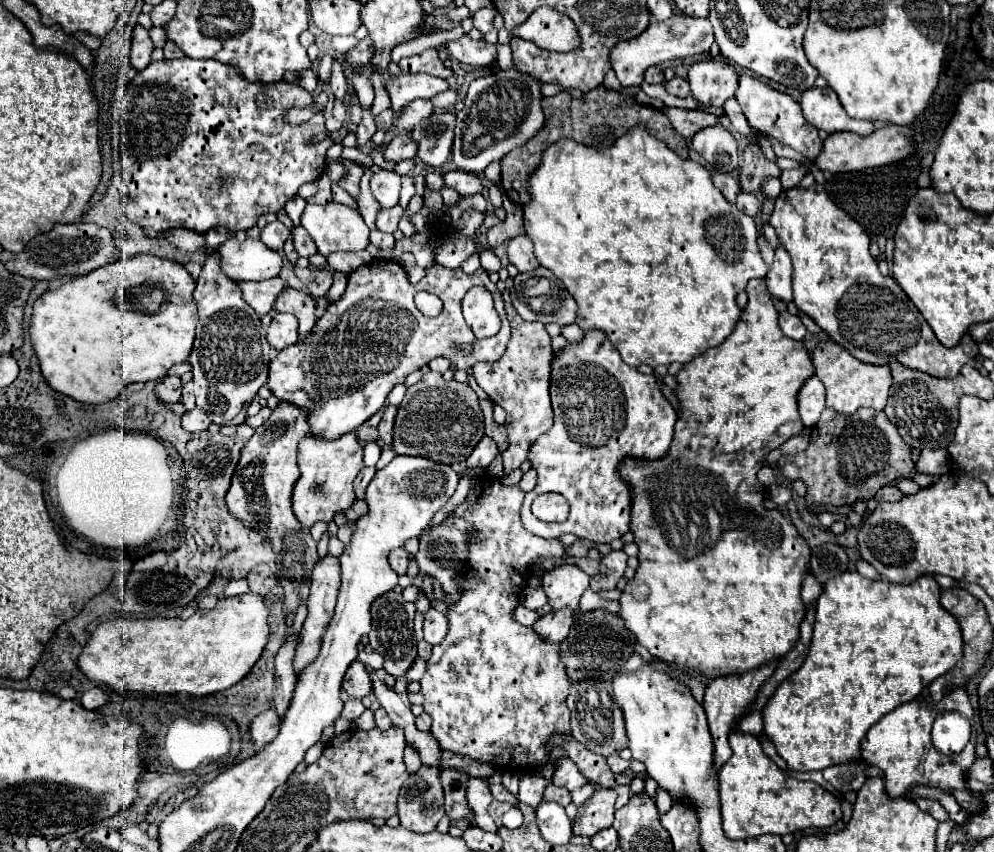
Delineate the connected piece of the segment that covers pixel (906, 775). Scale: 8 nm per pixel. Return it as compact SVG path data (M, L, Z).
M964 686L952 690L952 694L944 696L940 702L930 704L930 706L922 704L918 700L906 702L906 704L898 706L896 710L892 710L890 714L886 714L884 718L880 718L880 722L876 722L864 736L864 742L860 746L862 758L868 764L878 766L884 772L884 780L886 780L884 786L886 786L888 798L892 798L892 800L908 798L916 786L936 788L936 790L942 790L944 794L952 794L952 790L966 790L966 786L964 786L966 774L968 774L972 762L978 758L976 740L970 742L964 752L952 754L952 756L944 756L938 750L934 750L932 736L930 736L932 722L938 714L942 714L946 710L958 710L966 718L974 716L974 710L972 710L972 704L970 704L970 698L968 698L968 692Z

